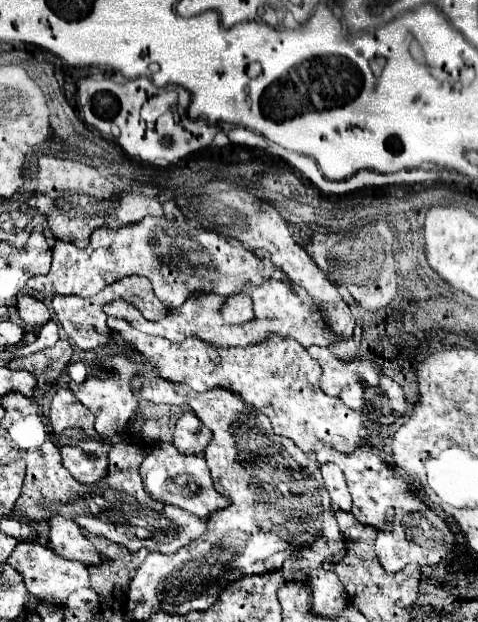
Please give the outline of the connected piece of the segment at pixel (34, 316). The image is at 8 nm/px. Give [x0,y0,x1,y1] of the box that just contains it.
[18,293,50,325]

